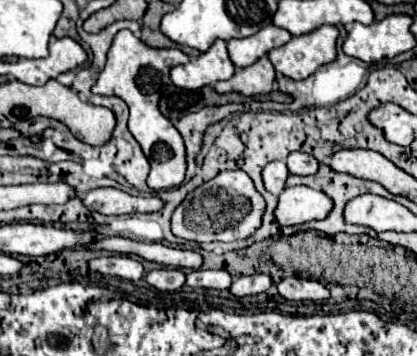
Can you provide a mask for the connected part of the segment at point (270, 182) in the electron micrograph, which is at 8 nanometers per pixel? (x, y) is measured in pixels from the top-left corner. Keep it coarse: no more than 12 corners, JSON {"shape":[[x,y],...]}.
{"shape":[[285,161],[263,169],[265,187],[273,195],[285,189],[289,171]]}

